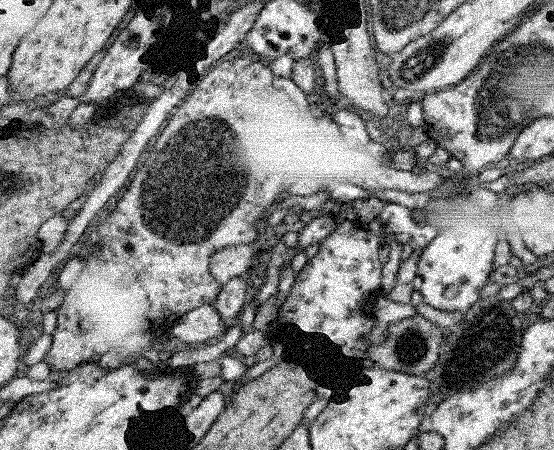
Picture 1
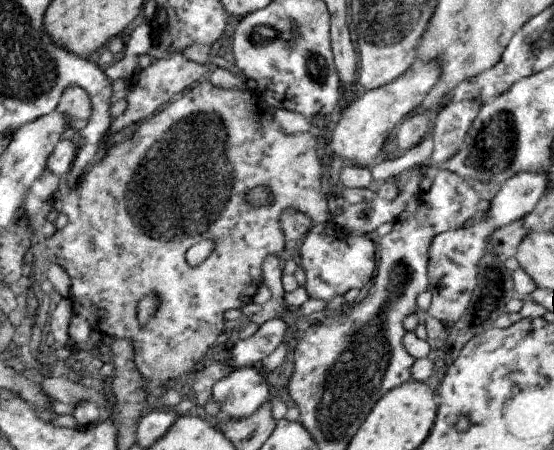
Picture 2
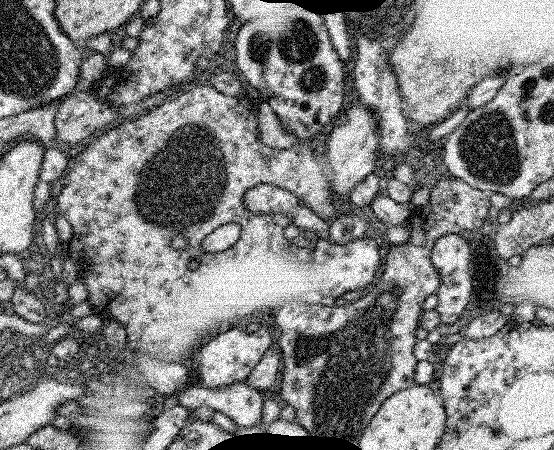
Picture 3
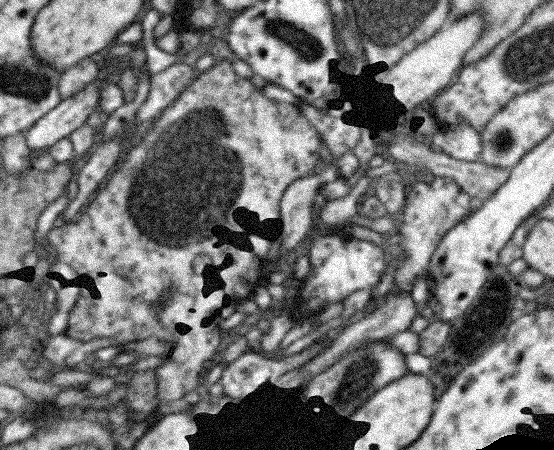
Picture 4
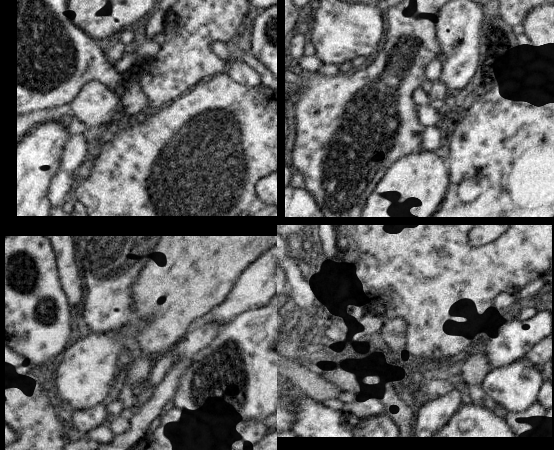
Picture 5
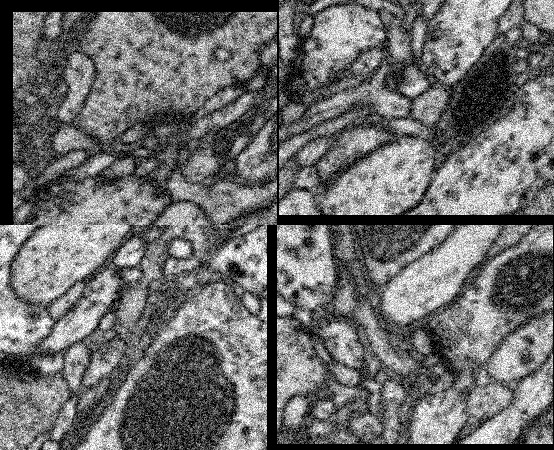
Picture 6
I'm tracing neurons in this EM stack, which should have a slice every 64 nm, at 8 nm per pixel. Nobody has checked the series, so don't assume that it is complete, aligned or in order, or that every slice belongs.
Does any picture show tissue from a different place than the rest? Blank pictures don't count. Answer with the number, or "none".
none

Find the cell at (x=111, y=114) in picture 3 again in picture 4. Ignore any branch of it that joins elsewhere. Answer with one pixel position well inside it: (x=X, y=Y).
(x=73, y=81)

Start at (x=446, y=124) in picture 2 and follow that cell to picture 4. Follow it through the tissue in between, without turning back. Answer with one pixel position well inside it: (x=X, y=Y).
(x=463, y=143)

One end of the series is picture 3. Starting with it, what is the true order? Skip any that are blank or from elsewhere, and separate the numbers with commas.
3, 5, 2, 4, 6, 1

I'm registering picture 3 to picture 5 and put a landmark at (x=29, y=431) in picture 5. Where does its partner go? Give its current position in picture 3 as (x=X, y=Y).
(x=301, y=196)

